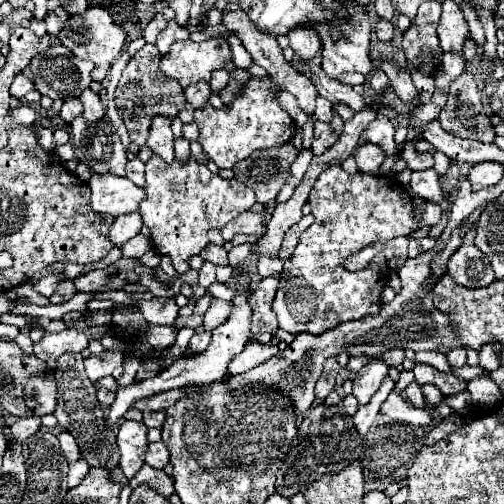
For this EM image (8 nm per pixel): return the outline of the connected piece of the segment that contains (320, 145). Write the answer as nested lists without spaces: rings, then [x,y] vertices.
[[[333,112],[331,122],[319,122],[317,120],[315,122],[315,138],[313,138],[313,146],[311,146],[313,154],[319,156],[329,146],[333,146],[333,142],[337,142],[337,138],[339,138],[341,130],[343,130],[343,118],[337,112]]]

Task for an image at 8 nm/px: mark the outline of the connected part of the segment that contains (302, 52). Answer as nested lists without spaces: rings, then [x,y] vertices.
[[[291,30],[287,38],[289,38],[289,46],[303,62],[313,60],[321,52],[321,40],[311,30]]]

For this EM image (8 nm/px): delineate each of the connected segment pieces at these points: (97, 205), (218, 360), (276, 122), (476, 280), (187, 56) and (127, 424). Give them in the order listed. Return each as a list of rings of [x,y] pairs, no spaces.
[[[93,174],[87,182],[91,188],[91,208],[97,214],[109,214],[113,218],[139,210],[139,202],[145,198],[143,188],[135,186],[129,178],[113,174]]]
[[[243,274],[243,276],[237,278],[235,282],[237,282],[241,288],[237,290],[237,296],[235,296],[235,300],[233,300],[233,310],[231,310],[231,314],[229,314],[229,320],[213,330],[213,336],[211,336],[209,346],[207,346],[203,352],[199,352],[199,354],[191,354],[191,356],[179,358],[173,366],[169,366],[167,370],[163,370],[161,374],[157,374],[157,376],[153,376],[153,378],[149,378],[149,380],[141,380],[141,382],[129,384],[129,386],[121,386],[119,392],[117,392],[117,396],[115,396],[115,402],[111,404],[109,416],[105,418],[107,430],[113,430],[113,426],[121,422],[121,418],[125,416],[125,412],[127,412],[129,408],[133,408],[133,404],[135,404],[137,400],[141,400],[141,398],[151,398],[151,396],[155,396],[155,394],[159,394],[159,392],[167,392],[167,390],[173,390],[173,388],[183,388],[183,386],[187,386],[187,384],[219,382],[221,378],[227,376],[227,364],[229,364],[229,360],[231,360],[235,354],[239,354],[239,352],[245,348],[245,344],[249,342],[249,338],[251,338],[251,330],[249,330],[249,328],[251,328],[251,326],[249,326],[251,308],[249,308],[249,304],[247,304],[247,292],[243,290],[243,288],[251,282],[251,278],[249,278],[247,274]]]
[[[251,78],[243,92],[229,104],[229,110],[215,110],[211,104],[195,110],[195,122],[201,132],[199,144],[219,168],[233,168],[237,160],[245,160],[253,150],[281,146],[293,138],[295,122],[269,96],[269,88],[269,78]]]
[[[459,224],[463,244],[453,252],[453,256],[447,262],[447,274],[453,280],[457,280],[457,284],[467,286],[467,288],[483,288],[495,280],[489,260],[473,244],[475,230],[477,230],[475,224],[471,224],[471,226]]]
[[[209,38],[205,42],[181,40],[161,56],[159,70],[187,88],[201,80],[211,82],[213,72],[225,68],[227,62],[231,62],[231,48],[225,38]]]
[[[125,420],[117,432],[117,444],[121,450],[119,468],[131,480],[145,464],[147,452],[147,426],[143,422]]]

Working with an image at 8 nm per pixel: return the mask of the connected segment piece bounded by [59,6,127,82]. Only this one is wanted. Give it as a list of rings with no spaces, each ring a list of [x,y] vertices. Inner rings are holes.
[[[93,6],[85,12],[85,16],[71,16],[65,30],[59,34],[59,38],[79,58],[93,60],[95,68],[91,72],[91,78],[97,82],[103,82],[105,76],[111,72],[113,62],[119,58],[119,52],[123,50],[123,44],[127,40],[127,32],[119,24],[115,24],[115,20],[111,18],[111,14],[107,10]]]

